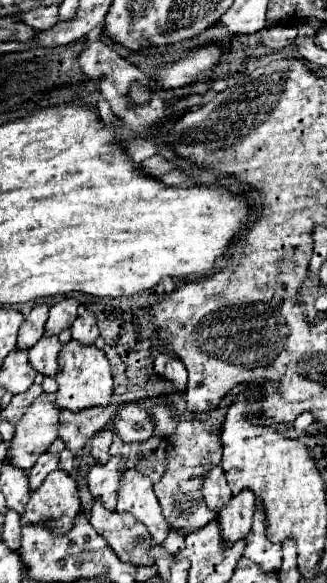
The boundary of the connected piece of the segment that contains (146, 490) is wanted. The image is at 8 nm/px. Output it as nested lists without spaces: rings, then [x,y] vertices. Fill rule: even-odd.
[[[134,469],[122,475],[116,511],[132,513],[142,525],[146,525],[154,545],[160,545],[170,531],[168,521],[164,519],[158,499],[152,491],[152,481]]]

